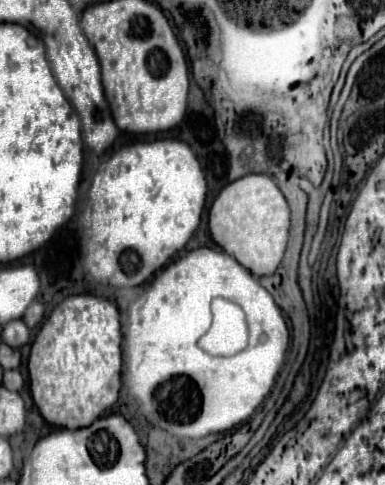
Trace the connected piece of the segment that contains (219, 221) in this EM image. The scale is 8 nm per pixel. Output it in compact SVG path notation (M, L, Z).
M246 175L226 185L214 199L208 215L208 227L212 239L248 271L256 277L272 275L286 251L290 209L282 191L268 175Z

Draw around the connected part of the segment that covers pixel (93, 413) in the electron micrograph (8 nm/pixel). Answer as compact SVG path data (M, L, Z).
M94 295L64 299L42 325L30 349L28 371L34 383L50 383L50 391L32 391L42 417L58 427L88 427L118 399L122 369L120 315L114 303Z

